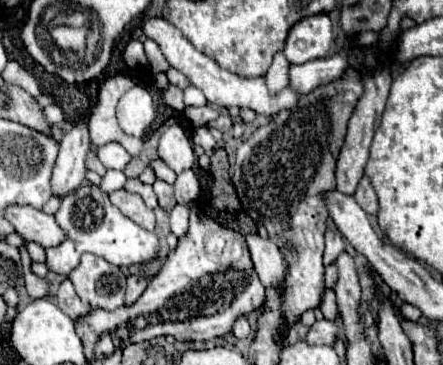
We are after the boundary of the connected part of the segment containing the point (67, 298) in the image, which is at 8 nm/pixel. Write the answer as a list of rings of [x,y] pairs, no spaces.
[[[64,279],[64,281],[60,283],[56,299],[58,299],[58,307],[60,307],[68,317],[72,317],[72,319],[82,317],[82,315],[86,315],[86,313],[90,311],[90,305],[86,305],[84,301],[80,301],[80,297],[76,295],[70,279]]]

